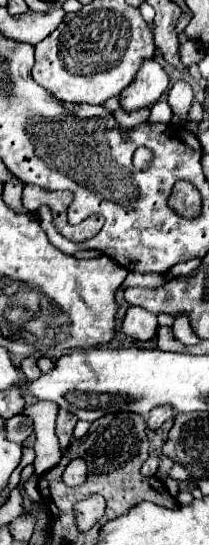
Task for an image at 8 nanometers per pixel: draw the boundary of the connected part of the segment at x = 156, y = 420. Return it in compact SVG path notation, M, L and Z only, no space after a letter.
M157 405L155 409L151 409L149 413L149 419L147 419L147 425L151 431L159 429L169 417L173 417L173 407L171 405Z

